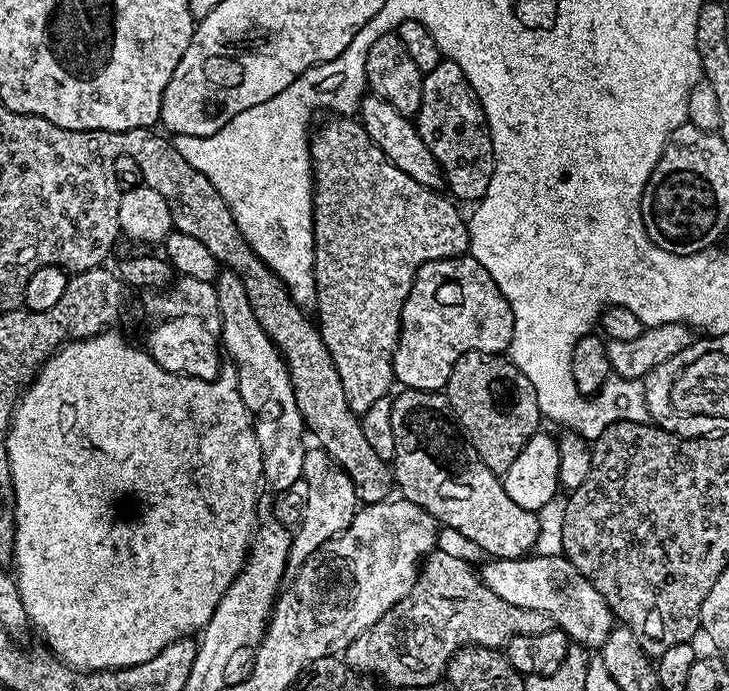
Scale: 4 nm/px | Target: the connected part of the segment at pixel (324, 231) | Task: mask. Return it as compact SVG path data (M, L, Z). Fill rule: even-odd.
M359 119L326 121L317 132L315 129L311 133L310 147L312 149L312 233L316 243L316 261L312 267L316 279L314 312L318 317L322 342L326 342L326 350L330 350L330 358L334 358L334 370L338 370L338 378L342 378L342 391L346 394L346 402L350 402L352 412L363 414L366 410L370 410L370 406L374 406L374 402L385 399L393 391L392 359L400 337L402 308L412 289L417 270L432 260L451 260L454 256L465 255L469 251L468 222L465 213L460 213L455 208L457 205L447 195L440 196L444 194L437 189L422 186L422 182L414 182L410 174L402 174L402 170L398 170L398 166L394 166L394 162L390 162L390 158L386 158L382 150L378 150L378 146L368 137Z

